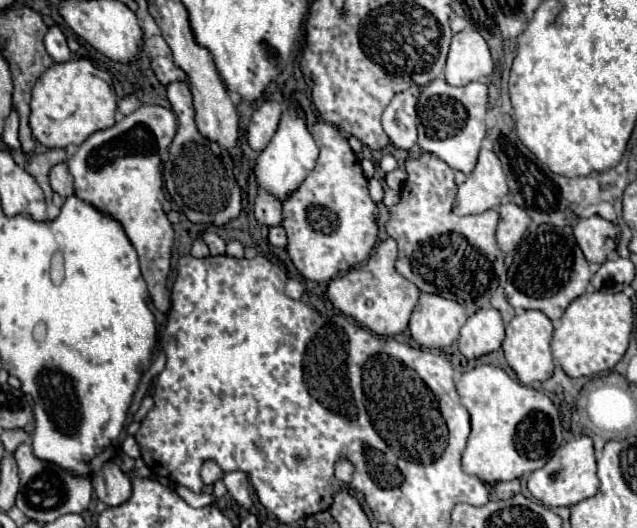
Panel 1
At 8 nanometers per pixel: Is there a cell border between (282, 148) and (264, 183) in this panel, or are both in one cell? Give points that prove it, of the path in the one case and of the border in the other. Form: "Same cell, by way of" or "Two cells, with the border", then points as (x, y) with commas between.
Same cell, by way of (266, 181)

